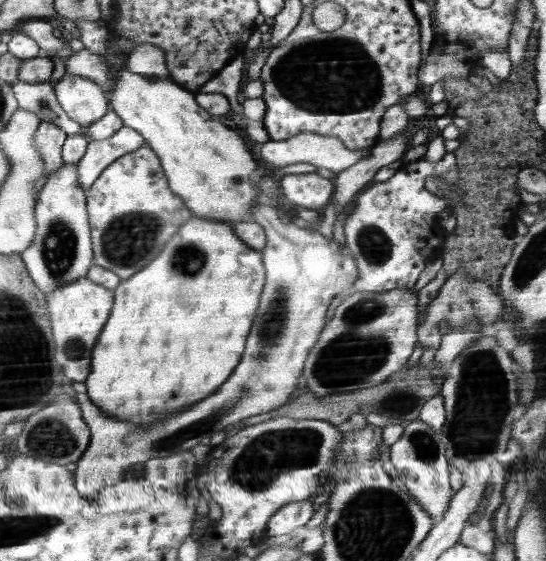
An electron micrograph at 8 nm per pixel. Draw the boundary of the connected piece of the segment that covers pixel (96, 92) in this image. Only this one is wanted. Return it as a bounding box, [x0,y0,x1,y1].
[53,73,110,126]

